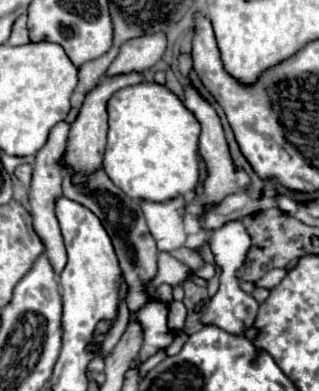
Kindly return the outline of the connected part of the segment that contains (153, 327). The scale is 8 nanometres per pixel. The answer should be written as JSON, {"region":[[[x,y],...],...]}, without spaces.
{"region":[[[149,299],[145,307],[137,309],[135,321],[141,325],[143,343],[139,355],[131,363],[131,369],[139,369],[141,363],[145,363],[157,351],[167,349],[175,339],[175,331],[171,331],[167,325],[167,305],[163,301]]]}

